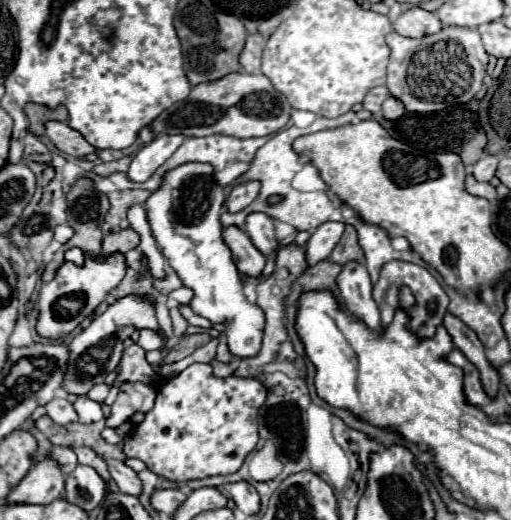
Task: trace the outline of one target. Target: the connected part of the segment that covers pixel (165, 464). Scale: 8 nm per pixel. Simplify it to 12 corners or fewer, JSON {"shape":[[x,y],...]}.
{"shape":[[191,364],[123,452],[169,482],[237,472],[265,386]]}

